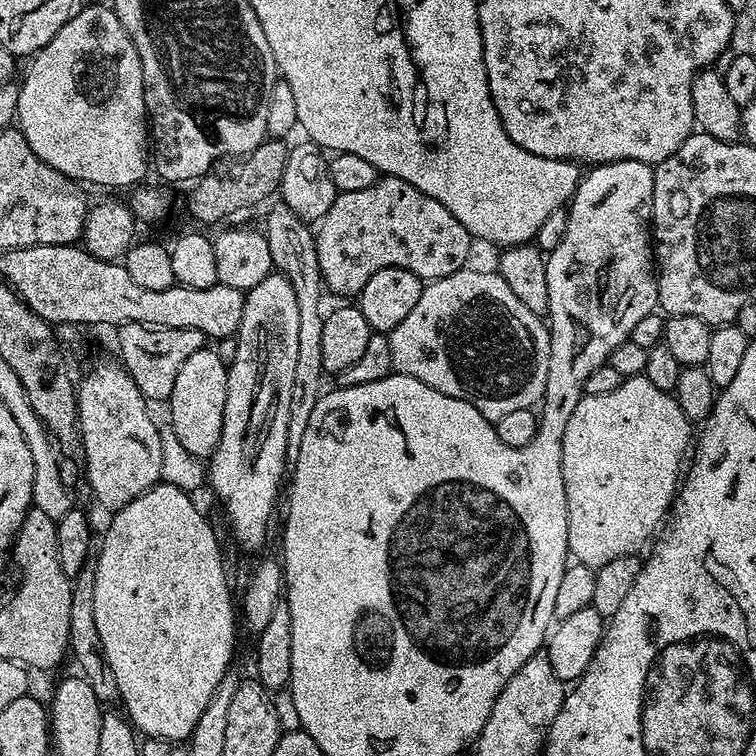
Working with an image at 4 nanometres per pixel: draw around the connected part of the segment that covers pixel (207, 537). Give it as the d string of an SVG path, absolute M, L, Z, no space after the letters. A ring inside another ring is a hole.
M163 482L154 485L146 494L134 498L126 506L122 506L111 517L108 529L104 532L104 541L99 541L96 559L96 577L94 578L94 615L98 635L101 638L101 650L105 661L114 674L114 682L120 691L119 703L124 704L123 711L137 733L144 736L157 736L173 742L184 742L191 737L194 726L198 726L198 718L202 718L202 710L210 706L210 698L214 698L214 690L222 682L222 678L233 667L232 655L236 652L236 624L238 628L238 612L232 609L232 592L228 589L228 576L224 573L224 556L220 553L220 540L208 520L196 509L191 495Z

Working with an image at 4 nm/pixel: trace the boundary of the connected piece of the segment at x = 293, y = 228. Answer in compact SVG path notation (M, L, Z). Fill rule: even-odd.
M283 202L276 205L264 216L262 231L270 246L270 258L275 271L282 273L294 286L294 298L298 298L298 363L294 369L294 383L290 389L290 419L286 422L285 465L295 466L298 450L302 450L302 437L312 417L314 406L326 391L326 373L322 366L322 326L325 313L320 312L320 299L326 296L324 279L318 266L316 238L309 221L298 218L290 206Z

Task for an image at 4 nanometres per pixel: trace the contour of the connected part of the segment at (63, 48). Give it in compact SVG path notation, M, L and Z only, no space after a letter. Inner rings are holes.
M92 4L89 8L81 7L72 13L72 17L46 42L46 46L41 52L37 52L31 57L28 73L24 76L24 81L19 81L18 106L16 107L16 120L21 134L26 138L30 150L46 162L54 170L58 170L63 176L79 182L81 185L101 184L104 188L128 188L139 185L140 180L147 172L150 172L150 120L144 110L144 79L142 78L142 66L138 58L138 50L130 38L130 34L122 26L122 22L112 11L111 7L100 4Z

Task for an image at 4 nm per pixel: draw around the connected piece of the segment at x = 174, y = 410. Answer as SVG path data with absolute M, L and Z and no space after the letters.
M205 346L200 348L186 362L182 362L178 370L178 378L174 378L174 390L168 396L166 407L172 415L172 424L170 430L178 434L178 442L190 450L190 454L201 458L211 457L212 452L218 446L220 435L222 434L222 418L226 414L226 390L228 389L228 365L218 358L215 347Z

